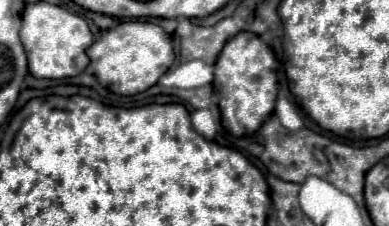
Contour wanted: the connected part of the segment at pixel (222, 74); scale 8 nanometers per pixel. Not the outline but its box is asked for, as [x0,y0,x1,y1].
[214,32,286,136]

